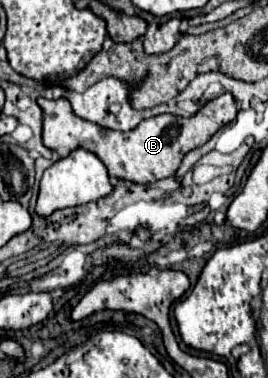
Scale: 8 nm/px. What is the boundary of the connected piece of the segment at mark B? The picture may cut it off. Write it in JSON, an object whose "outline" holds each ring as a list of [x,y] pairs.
{"outline":[[[223,93],[209,101],[199,113],[193,117],[177,117],[177,115],[155,115],[149,119],[143,119],[135,129],[131,131],[111,131],[105,127],[99,127],[91,121],[85,121],[77,117],[69,105],[67,99],[37,99],[41,111],[43,111],[43,143],[45,147],[57,151],[61,157],[67,157],[73,149],[87,149],[95,153],[105,167],[109,169],[111,177],[149,185],[159,179],[175,175],[179,169],[183,157],[195,149],[207,143],[223,125],[231,123],[237,117],[235,99],[231,93]]]}

